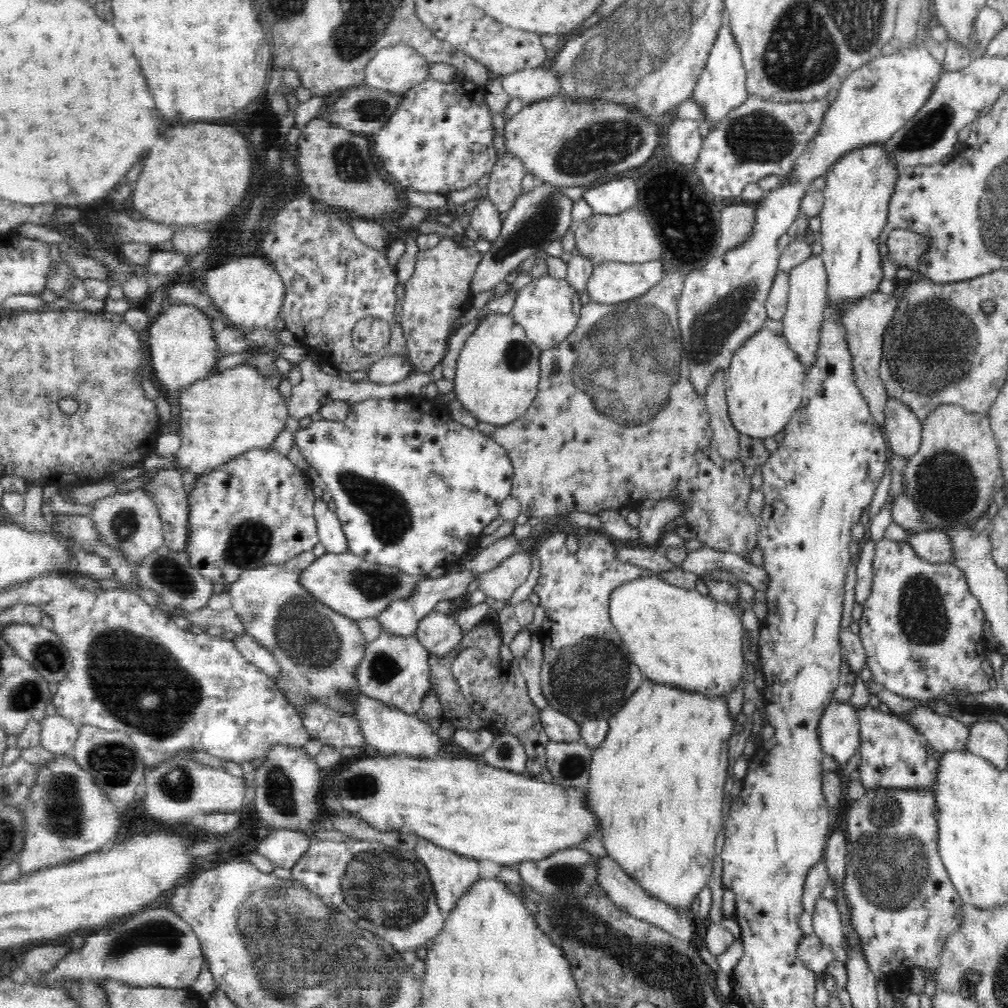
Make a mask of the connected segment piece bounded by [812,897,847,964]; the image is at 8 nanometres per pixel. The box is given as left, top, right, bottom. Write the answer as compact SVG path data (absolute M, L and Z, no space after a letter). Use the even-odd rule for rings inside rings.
M820 897L820 900L816 902L812 917L814 934L832 948L837 960L846 964L846 949L843 948L844 924L842 924L836 901Z

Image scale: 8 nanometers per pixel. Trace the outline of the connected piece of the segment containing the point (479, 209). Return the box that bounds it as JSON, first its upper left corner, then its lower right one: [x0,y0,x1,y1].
[471,196,501,243]

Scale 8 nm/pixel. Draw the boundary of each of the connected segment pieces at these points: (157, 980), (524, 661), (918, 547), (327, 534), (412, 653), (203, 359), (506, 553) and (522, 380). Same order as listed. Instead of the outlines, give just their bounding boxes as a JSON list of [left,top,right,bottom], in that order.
[[44,907,204,990],[518,633,548,708],[907,529,953,564],[313,498,348,554],[355,630,432,715],[145,304,220,396],[461,534,522,574],[456,313,540,426]]

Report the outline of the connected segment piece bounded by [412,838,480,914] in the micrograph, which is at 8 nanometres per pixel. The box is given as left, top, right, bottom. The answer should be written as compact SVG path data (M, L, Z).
M416 838L412 842L414 845L413 850L416 852L416 857L418 857L418 860L413 864L416 864L418 872L422 872L422 874L424 874L424 866L426 867L432 881L438 908L444 914L450 913L456 909L456 902L459 902L464 894L467 894L468 890L471 889L472 884L475 884L476 880L478 880L480 862L440 849L439 846L424 841L423 838Z

